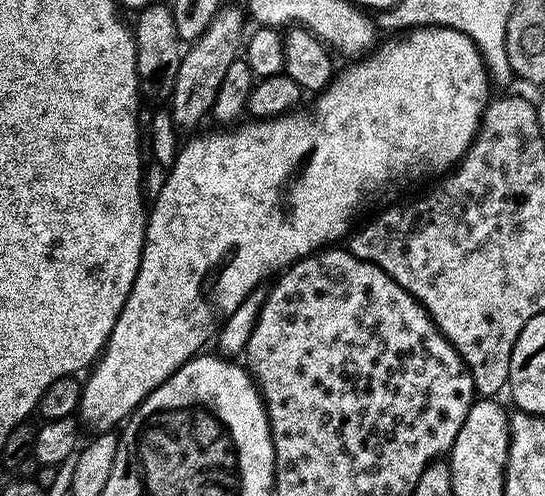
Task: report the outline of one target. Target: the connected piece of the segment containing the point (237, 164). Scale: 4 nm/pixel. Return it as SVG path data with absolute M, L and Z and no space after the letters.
M413 27L399 37L389 39L392 39L389 43L381 42L371 53L349 62L352 64L341 75L339 72L332 82L313 98L316 100L309 107L301 105L284 115L277 115L275 119L258 119L247 121L248 123L241 122L227 129L216 129L220 131L200 135L179 148L176 163L165 174L168 176L156 195L156 204L153 207L151 204L150 207L148 230L144 233L144 252L139 259L138 277L130 289L130 297L126 297L126 305L110 333L108 343L91 368L92 376L83 380L84 392L80 398L78 415L83 426L87 430L89 427L89 432L108 433L119 428L151 391L165 383L182 364L201 354L211 339L213 342L214 336L234 313L234 309L238 309L238 305L246 301L248 294L261 286L260 282L263 279L271 280L299 259L305 259L307 255L339 244L336 242L340 238L343 240L353 230L352 222L355 221L356 214L367 203L374 202L379 195L384 195L395 187L404 187L407 183L420 183L431 175L443 176L471 149L480 129L480 120L484 117L484 109L490 102L488 68L485 67L484 58L480 56L480 50L474 45L474 41L466 37L466 33L458 33L458 29L449 27Z

